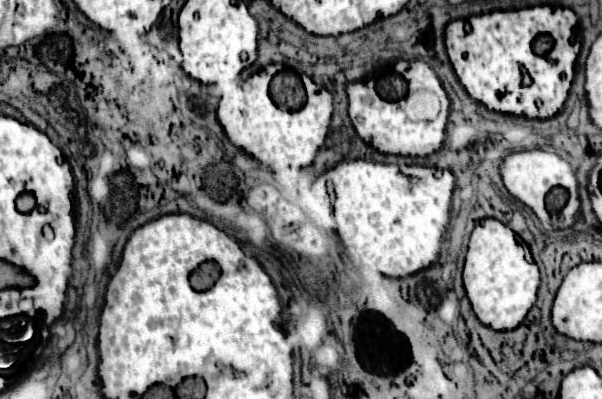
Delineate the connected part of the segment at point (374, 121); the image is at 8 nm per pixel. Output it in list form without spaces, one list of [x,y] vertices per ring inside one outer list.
[[[399,61],[395,71],[351,81],[347,83],[347,99],[357,135],[379,153],[427,157],[445,139],[449,99],[435,71],[423,61]]]

